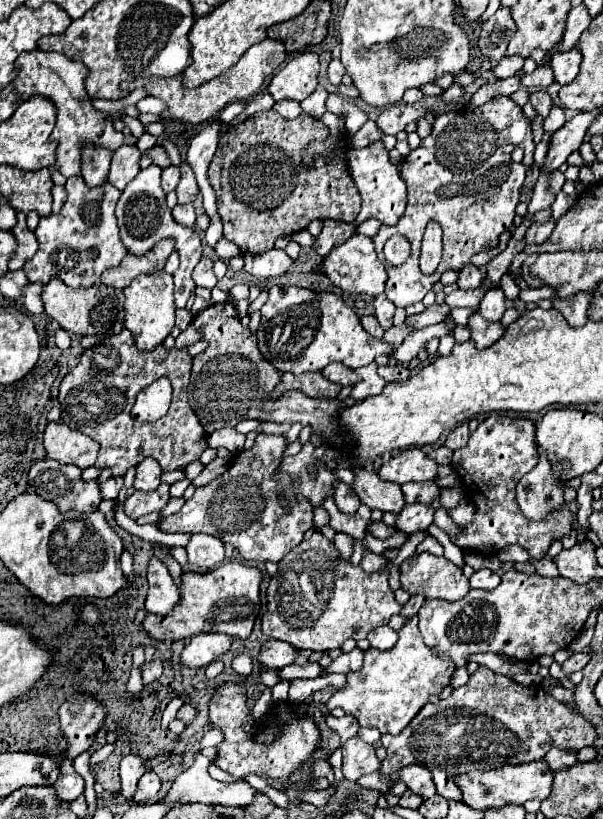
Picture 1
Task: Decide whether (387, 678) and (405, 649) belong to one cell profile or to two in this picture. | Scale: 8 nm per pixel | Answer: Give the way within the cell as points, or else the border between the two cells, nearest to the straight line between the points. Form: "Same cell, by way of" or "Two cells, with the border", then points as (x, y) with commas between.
Same cell, by way of (407, 670)

